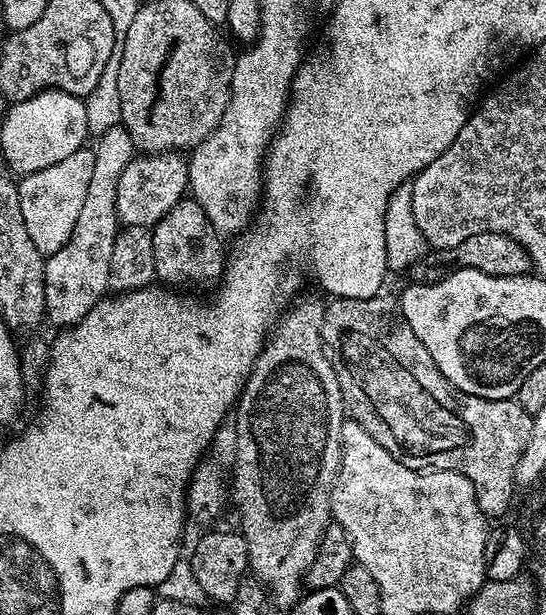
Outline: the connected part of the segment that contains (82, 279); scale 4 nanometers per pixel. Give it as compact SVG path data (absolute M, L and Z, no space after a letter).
M118 124L110 128L95 142L95 168L91 168L91 184L87 188L87 200L83 200L83 208L79 212L79 220L75 220L75 232L71 232L71 240L59 252L45 258L46 272L46 306L45 318L53 321L57 328L68 328L83 320L95 304L106 297L109 290L109 273L111 272L111 254L115 249L115 240L119 231L117 209L115 208L115 192L119 188L119 176L127 164L134 161L135 147L133 138L124 126Z

